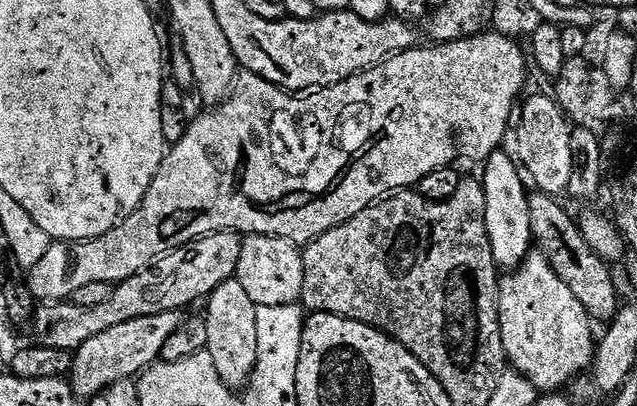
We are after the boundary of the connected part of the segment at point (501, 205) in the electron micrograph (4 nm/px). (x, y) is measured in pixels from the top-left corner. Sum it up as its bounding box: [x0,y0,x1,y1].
[482,156,534,269]

